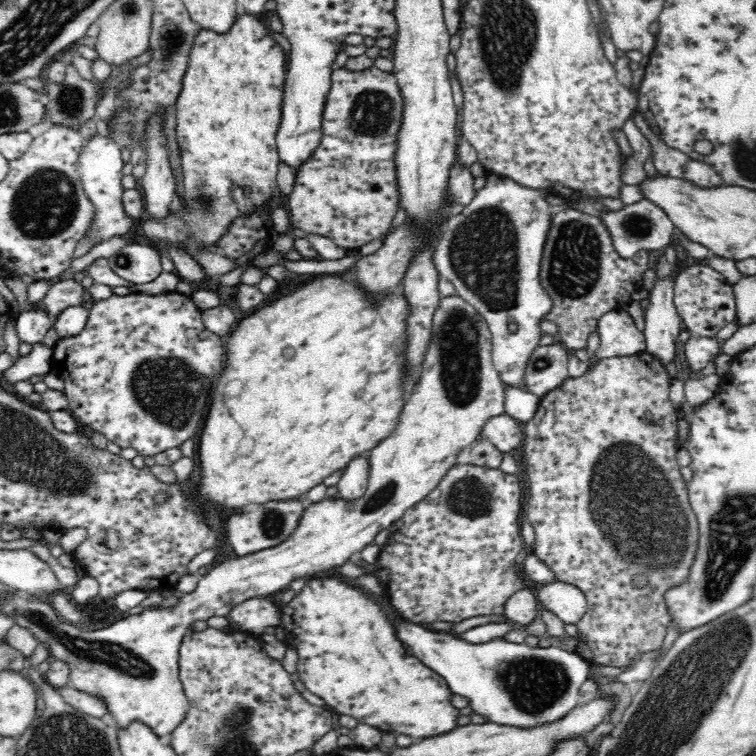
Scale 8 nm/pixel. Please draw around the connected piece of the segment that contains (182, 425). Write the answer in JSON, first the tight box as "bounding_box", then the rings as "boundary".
{"bounding_box":[51,292,226,456],"boundary":[[[133,292],[126,296],[113,294],[107,300],[95,302],[89,310],[88,322],[84,327],[84,332],[80,336],[60,339],[53,348],[54,358],[51,372],[64,380],[65,395],[70,402],[68,409],[75,418],[82,424],[87,424],[90,428],[101,432],[108,440],[116,442],[120,448],[134,448],[140,456],[156,456],[156,454],[160,454],[160,452],[169,448],[180,447],[184,441],[196,436],[198,430],[202,428],[204,416],[208,416],[208,408],[212,406],[212,390],[214,387],[212,384],[216,384],[216,380],[220,380],[220,374],[224,370],[224,362],[226,361],[226,358],[222,358],[226,356],[226,352],[224,352],[221,338],[206,328],[200,312],[201,310],[196,308],[196,303],[192,300],[191,295],[179,292],[157,295]]]}

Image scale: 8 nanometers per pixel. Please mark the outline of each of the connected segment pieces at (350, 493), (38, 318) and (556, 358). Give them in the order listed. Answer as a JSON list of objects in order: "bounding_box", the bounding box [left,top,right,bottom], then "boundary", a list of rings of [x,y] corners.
[{"bounding_box":[336,455,369,502],"boundary":[[[367,455],[350,461],[337,484],[336,497],[348,502],[358,502],[367,489],[369,480],[369,459]]]},{"bounding_box":[14,308,53,345],"boundary":[[[40,308],[22,310],[14,321],[20,341],[26,342],[28,345],[43,342],[53,323],[49,313]]]},{"bounding_box":[525,345,569,398],"boundary":[[[564,345],[538,346],[526,368],[525,390],[540,398],[567,380],[569,355]]]}]

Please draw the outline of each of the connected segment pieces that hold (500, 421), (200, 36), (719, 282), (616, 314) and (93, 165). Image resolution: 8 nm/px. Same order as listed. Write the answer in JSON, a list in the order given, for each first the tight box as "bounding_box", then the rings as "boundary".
[{"bounding_box":[482,413,525,453],"boundary":[[[506,413],[488,419],[482,434],[503,453],[518,448],[525,439],[522,422]]]},{"bounding_box":[142,12,288,251],"boundary":[[[238,12],[232,28],[224,34],[206,28],[198,32],[175,106],[176,137],[181,150],[185,192],[183,199],[187,205],[180,213],[179,204],[174,204],[171,215],[163,223],[144,219],[142,230],[150,240],[183,242],[185,246],[208,251],[240,214],[254,212],[260,204],[272,198],[272,191],[278,186],[281,162],[276,134],[281,123],[287,62],[288,54],[274,39],[270,27],[254,14]]]},{"bounding_box":[673,262,736,337],"boundary":[[[704,262],[688,266],[688,268],[684,268],[682,272],[677,270],[673,285],[675,286],[674,302],[677,308],[677,313],[682,319],[684,329],[690,332],[692,336],[716,337],[722,328],[735,319],[736,307],[733,285],[727,282],[726,277],[723,274],[708,267]]]},{"bounding_box":[588,308,645,372],"boundary":[[[623,308],[608,311],[598,321],[600,347],[590,354],[588,372],[600,364],[600,360],[616,356],[633,356],[644,351],[645,335],[634,325],[635,319]]]},{"bounding_box":[77,136,134,244],"boundary":[[[96,136],[85,142],[83,152],[77,160],[77,171],[82,179],[84,192],[95,206],[95,219],[87,230],[90,240],[94,244],[101,243],[110,236],[124,236],[132,230],[134,219],[126,215],[122,207],[122,167],[124,162],[120,155],[121,150],[110,138]]]}]

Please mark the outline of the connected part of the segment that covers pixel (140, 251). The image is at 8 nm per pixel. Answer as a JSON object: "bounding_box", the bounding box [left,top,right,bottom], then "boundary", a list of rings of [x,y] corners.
{"bounding_box":[109,244,161,284],"boundary":[[[131,244],[109,257],[110,268],[134,284],[152,282],[161,272],[160,253],[154,247]]]}

